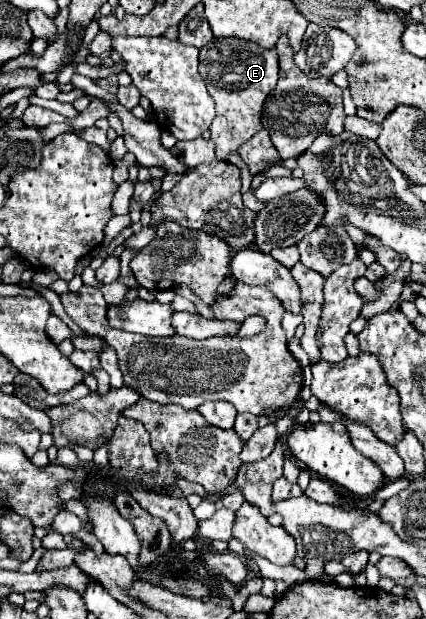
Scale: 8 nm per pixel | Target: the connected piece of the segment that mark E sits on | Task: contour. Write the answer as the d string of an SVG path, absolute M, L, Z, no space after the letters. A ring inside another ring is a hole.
M214 38L200 50L200 74L216 102L216 118L210 126L218 160L228 160L242 142L262 130L262 106L278 82L278 54L240 38Z

